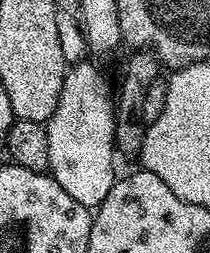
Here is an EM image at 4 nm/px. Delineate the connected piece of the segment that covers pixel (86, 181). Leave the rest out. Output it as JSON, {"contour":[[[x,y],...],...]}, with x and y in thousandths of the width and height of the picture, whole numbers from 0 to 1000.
{"contour":[[[414,245],[338,257],[305,289],[276,419],[219,494],[238,561],[229,680],[352,798],[390,798],[424,830],[476,818],[562,708],[548,494],[543,348],[514,336],[490,277]]]}

